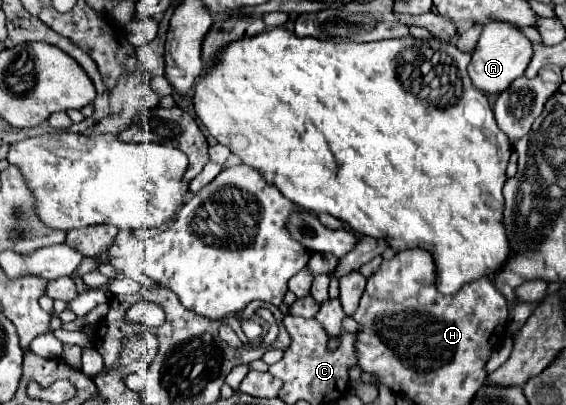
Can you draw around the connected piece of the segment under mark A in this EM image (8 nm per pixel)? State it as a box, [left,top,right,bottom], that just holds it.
[468,22,532,94]

